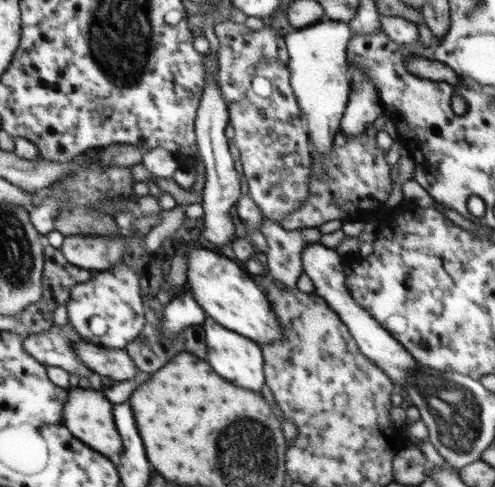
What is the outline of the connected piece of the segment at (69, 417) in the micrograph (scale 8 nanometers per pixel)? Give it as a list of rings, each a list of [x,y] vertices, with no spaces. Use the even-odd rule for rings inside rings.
[[[69,387],[67,393],[68,398],[62,410],[66,428],[89,449],[107,456],[117,468],[124,447],[113,417],[112,402],[108,401],[102,390],[94,388]]]

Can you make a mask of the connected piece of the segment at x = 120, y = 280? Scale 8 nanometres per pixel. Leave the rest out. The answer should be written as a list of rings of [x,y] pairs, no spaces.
[[[119,261],[108,270],[97,271],[86,282],[75,284],[66,302],[68,324],[82,341],[98,347],[122,349],[136,339],[145,325],[145,312],[136,271]]]

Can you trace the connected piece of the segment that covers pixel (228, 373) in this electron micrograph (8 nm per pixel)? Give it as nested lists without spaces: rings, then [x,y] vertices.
[[[206,316],[202,328],[205,331],[206,361],[210,362],[212,370],[218,376],[226,378],[228,382],[234,382],[236,386],[261,393],[260,389],[265,383],[263,374],[265,362],[263,361],[261,346],[254,343],[250,338],[246,338],[246,336],[220,326],[210,316]]]

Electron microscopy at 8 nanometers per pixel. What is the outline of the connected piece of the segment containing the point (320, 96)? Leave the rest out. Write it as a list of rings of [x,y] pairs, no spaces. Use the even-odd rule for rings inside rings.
[[[323,19],[309,27],[302,27],[285,36],[289,54],[290,84],[302,117],[310,142],[325,155],[341,132],[340,121],[345,112],[351,81],[346,69],[350,65],[347,59],[347,44],[353,32],[346,22]]]

